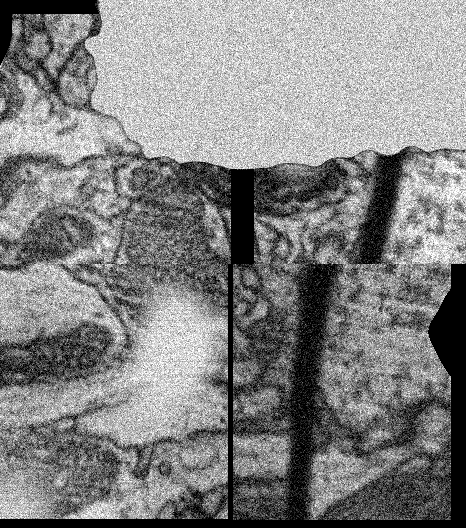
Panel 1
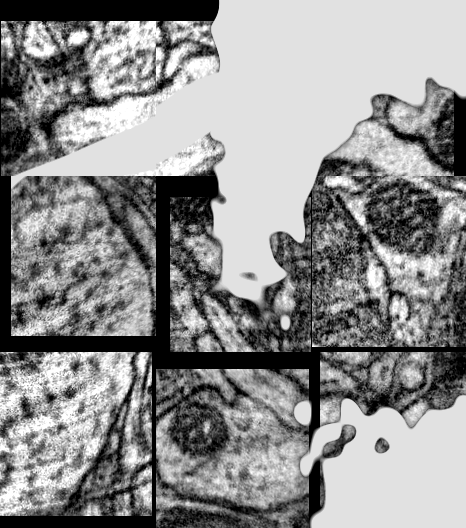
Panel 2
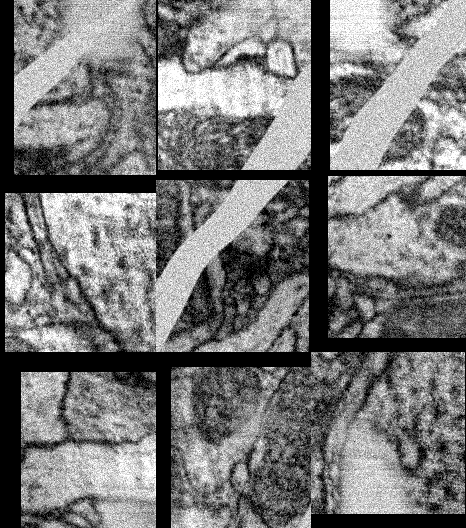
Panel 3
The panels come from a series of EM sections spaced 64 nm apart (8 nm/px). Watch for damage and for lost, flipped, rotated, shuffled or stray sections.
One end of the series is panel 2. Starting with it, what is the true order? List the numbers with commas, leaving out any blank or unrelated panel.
2, 3, 1

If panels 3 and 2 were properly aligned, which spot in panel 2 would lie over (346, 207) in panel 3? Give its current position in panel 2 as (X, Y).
(330, 392)

